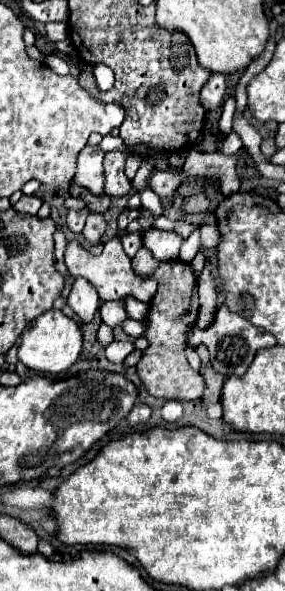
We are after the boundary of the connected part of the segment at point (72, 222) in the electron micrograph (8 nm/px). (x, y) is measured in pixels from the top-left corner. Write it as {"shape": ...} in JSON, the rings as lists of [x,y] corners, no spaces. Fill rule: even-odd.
{"shape":[[[83,208],[83,210],[69,210],[67,216],[65,216],[65,224],[71,232],[81,232],[83,226],[85,226],[85,218],[89,216],[89,210]]]}

